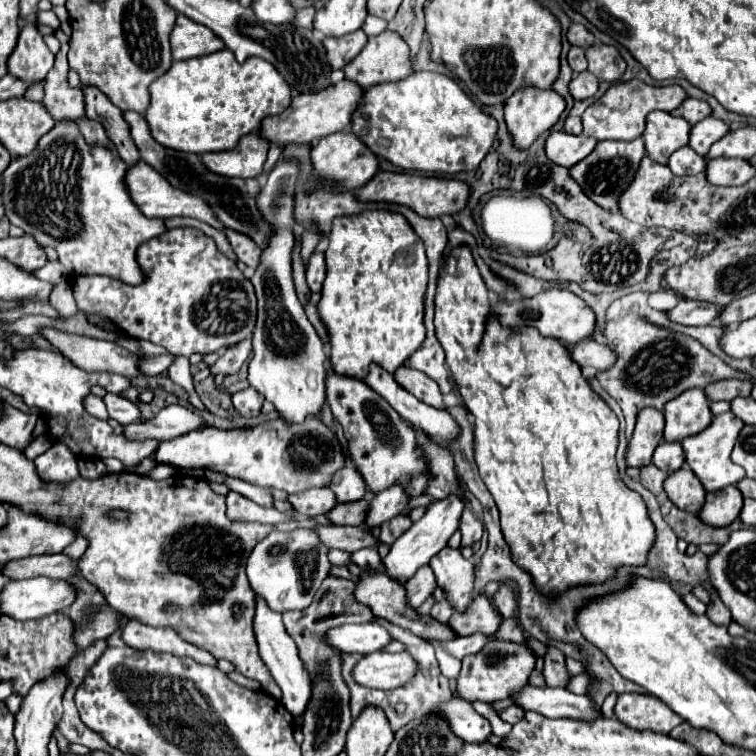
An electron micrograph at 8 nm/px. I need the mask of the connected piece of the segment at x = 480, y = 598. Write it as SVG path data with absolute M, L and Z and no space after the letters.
M475 595L475 601L467 609L467 613L453 613L447 621L451 629L455 629L455 635L467 637L477 631L485 635L493 635L501 625L501 615L493 609L489 599L485 595Z

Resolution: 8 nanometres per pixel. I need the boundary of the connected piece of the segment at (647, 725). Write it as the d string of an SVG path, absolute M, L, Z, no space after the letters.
M637 693L619 695L615 703L615 715L633 729L651 729L655 733L669 733L683 721L677 713L671 713L663 701L655 699L653 695Z

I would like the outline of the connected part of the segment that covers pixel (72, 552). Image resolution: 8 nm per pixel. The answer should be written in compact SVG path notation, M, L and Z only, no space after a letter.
M77 537L71 545L67 545L67 549L63 549L63 553L67 553L67 557L81 557L85 549L87 549L87 541L83 541L83 537Z

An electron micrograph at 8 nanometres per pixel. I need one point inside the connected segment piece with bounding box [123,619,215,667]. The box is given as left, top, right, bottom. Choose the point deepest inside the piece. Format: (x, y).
(139, 636)

